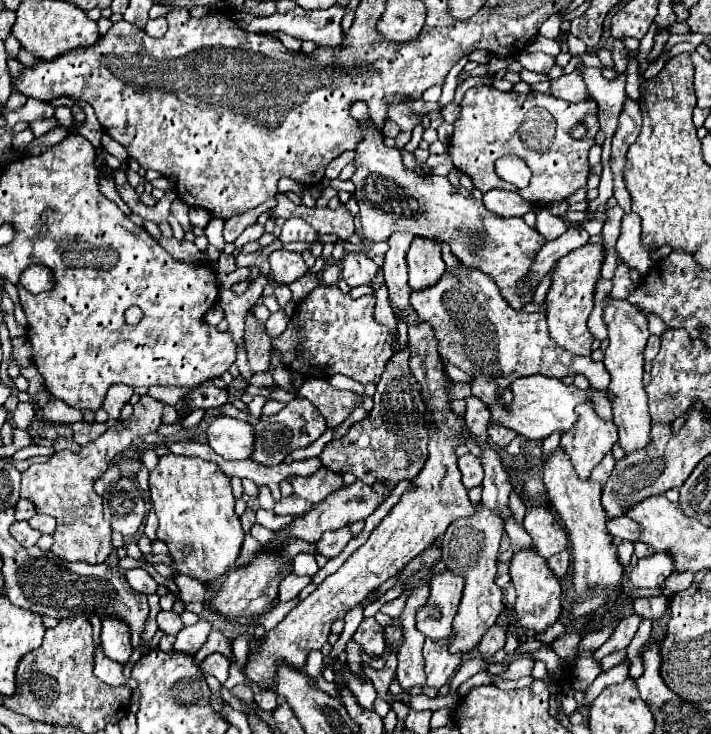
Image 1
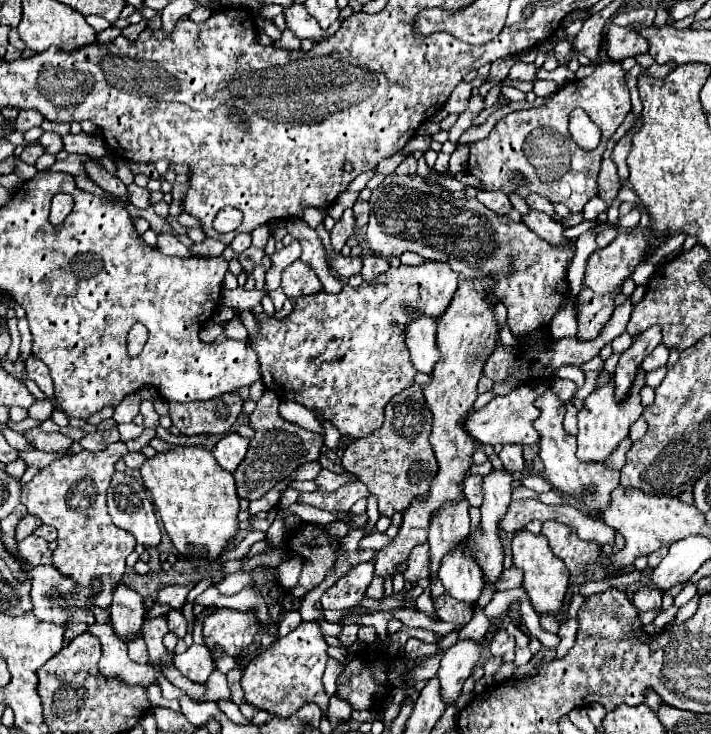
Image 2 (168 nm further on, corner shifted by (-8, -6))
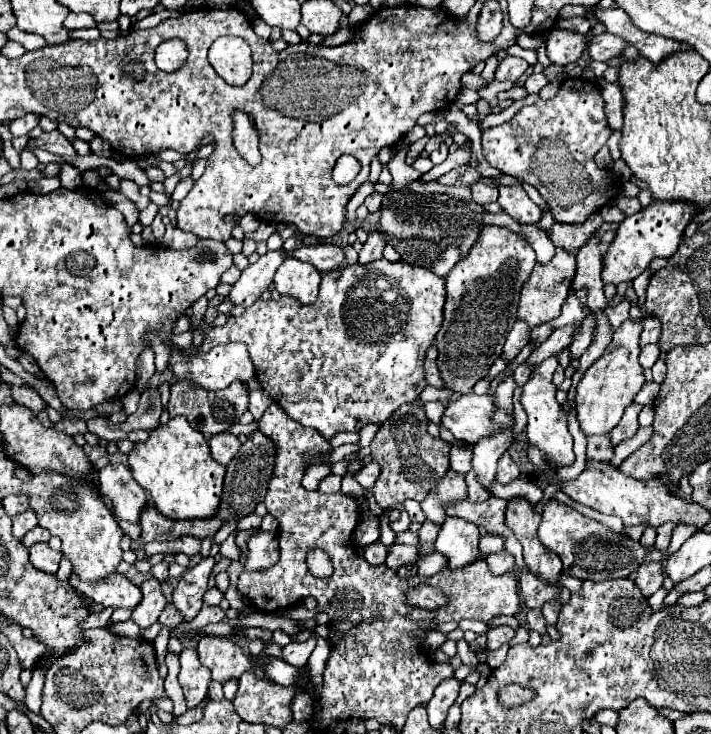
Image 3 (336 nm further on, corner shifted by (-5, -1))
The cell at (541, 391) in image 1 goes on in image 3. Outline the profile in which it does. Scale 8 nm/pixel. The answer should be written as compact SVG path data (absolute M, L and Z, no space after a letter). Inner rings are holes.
M468 393L452 401L442 415L442 423L452 431L456 439L476 443L482 437L490 437L504 429L502 423L494 421L494 397L490 393L476 395Z

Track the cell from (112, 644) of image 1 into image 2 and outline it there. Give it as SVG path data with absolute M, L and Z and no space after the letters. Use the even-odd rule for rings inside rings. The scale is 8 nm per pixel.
M117 584L113 588L113 602L111 602L111 626L119 638L133 636L141 630L145 618L145 598L139 596L125 584Z

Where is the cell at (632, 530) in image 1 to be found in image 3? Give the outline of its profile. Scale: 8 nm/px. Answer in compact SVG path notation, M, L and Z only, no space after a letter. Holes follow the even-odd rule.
M492 495L484 503L462 501L462 503L454 505L454 507L450 507L450 515L462 517L466 521L472 521L478 527L482 527L484 531L492 533L492 535L500 535L500 537L505 539L505 549L515 557L516 565L522 567L525 571L529 571L524 563L522 546L512 531L506 527L506 523L504 523L506 505L508 505L506 499L498 499L498 497Z

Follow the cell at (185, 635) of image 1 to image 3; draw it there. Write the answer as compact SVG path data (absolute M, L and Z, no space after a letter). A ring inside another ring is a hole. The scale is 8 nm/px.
M186 647L180 653L180 675L178 681L184 689L186 695L186 703L188 709L196 707L208 693L208 685L210 685L210 671L206 671L206 667L200 663L198 653L194 647Z

